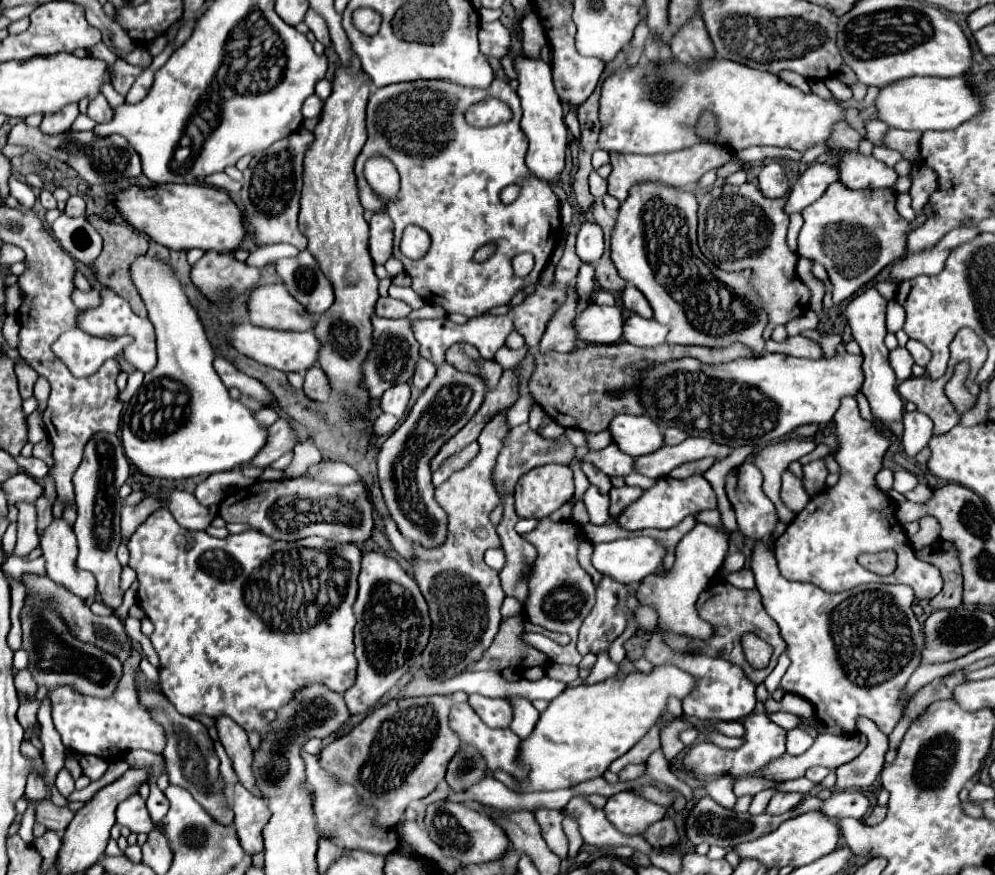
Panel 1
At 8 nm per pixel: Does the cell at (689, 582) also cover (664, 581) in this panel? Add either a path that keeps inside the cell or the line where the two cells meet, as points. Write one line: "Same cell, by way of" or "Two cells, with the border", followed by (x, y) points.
Same cell, by way of (676, 581)

